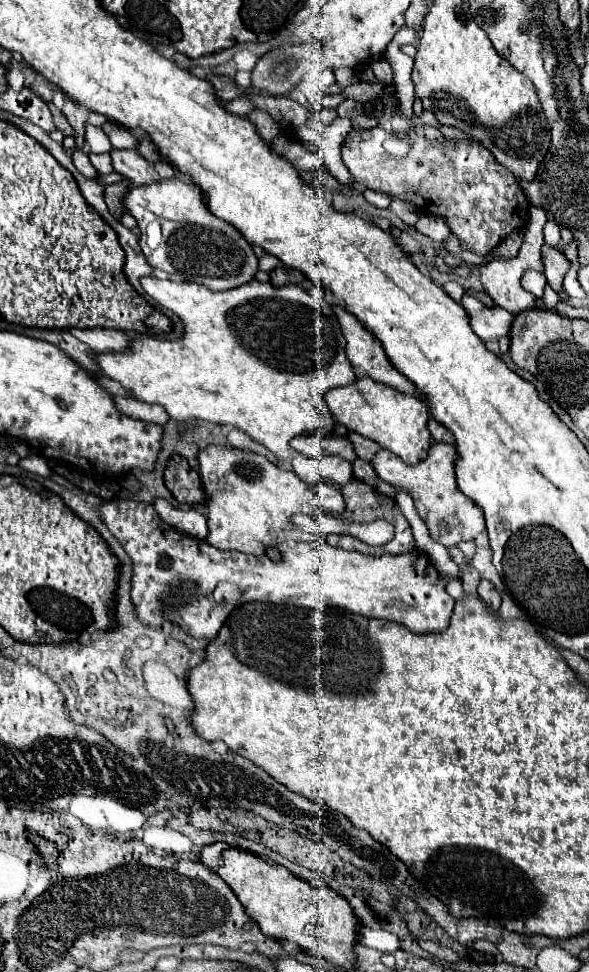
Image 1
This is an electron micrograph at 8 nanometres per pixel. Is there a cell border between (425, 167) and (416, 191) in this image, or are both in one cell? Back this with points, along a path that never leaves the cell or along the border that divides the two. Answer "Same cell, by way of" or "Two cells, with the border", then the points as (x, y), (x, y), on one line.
Same cell, by way of (415, 184)

